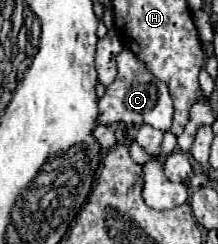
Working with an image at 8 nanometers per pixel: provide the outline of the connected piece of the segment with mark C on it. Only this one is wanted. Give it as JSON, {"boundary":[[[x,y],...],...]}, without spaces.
{"boundary":[[[123,49],[117,55],[117,69],[117,79],[105,89],[105,95],[99,101],[101,125],[127,121],[133,125],[151,125],[155,129],[167,131],[173,117],[173,101],[167,93],[167,85],[161,83],[153,73],[149,73],[147,67],[129,49]]]}

